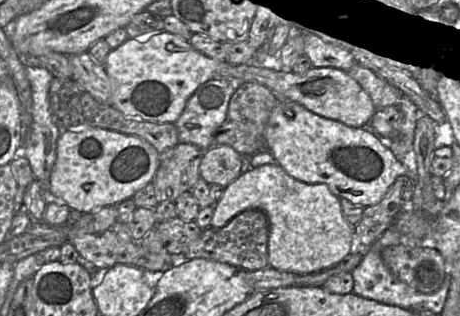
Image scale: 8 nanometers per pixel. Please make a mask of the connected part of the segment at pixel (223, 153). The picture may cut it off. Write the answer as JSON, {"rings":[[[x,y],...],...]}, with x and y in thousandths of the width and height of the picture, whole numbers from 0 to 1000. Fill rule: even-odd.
{"rings":[[[463,459],[443,478],[435,516],[435,563],[452,582],[496,589],[524,547],[524,491],[496,459]]]}

